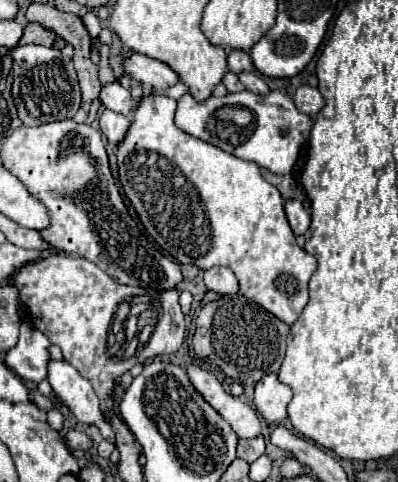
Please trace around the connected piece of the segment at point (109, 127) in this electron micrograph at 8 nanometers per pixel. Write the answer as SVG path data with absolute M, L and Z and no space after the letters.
M105 109L101 113L99 123L101 123L103 135L109 139L111 145L119 145L127 135L127 127L131 125L131 121L125 115L119 115L119 113L109 111L109 109Z

